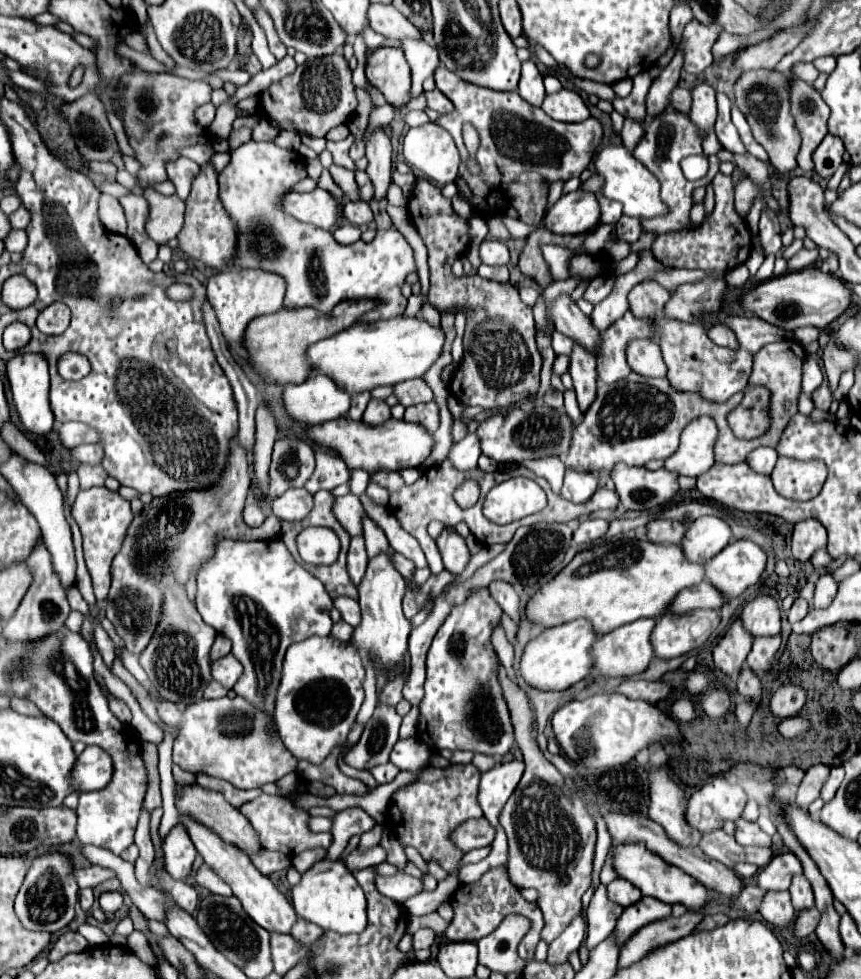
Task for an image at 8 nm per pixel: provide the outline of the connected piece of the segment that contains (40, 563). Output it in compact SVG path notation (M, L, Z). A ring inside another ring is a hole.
M44 544L36 546L26 562L28 562L32 574L34 574L34 582L28 588L26 596L22 598L16 614L4 626L4 632L2 634L4 634L4 638L8 642L38 642L40 638L46 638L50 634L56 634L64 626L64 622L66 622L66 618L70 614L66 592L62 592L62 586L60 586L54 570L52 570L50 554L44 548Z

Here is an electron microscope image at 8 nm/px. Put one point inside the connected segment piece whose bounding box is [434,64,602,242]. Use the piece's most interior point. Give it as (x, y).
(515, 137)

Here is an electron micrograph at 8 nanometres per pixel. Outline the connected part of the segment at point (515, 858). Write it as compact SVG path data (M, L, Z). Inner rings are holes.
M502 666L500 684L510 708L516 744L520 746L526 764L518 788L500 814L500 824L508 836L508 876L516 888L534 888L538 892L536 904L546 918L542 940L550 944L582 912L580 898L592 882L596 826L594 818L586 812L582 798L568 788L564 776L542 756L532 740L532 712L528 708L526 694L506 678L506 670Z

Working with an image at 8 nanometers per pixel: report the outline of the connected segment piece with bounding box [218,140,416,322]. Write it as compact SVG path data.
M246 142L240 148L236 148L232 154L230 164L218 174L220 184L220 200L226 208L226 212L232 216L232 220L238 226L238 258L232 262L234 268L264 268L278 272L286 278L288 290L284 298L284 308L300 308L300 306L314 306L316 310L330 312L338 302L350 300L350 298L374 298L382 306L376 306L372 312L364 314L362 320L380 320L390 316L400 316L406 310L406 298L400 294L400 286L404 284L406 276L410 272L416 272L414 254L410 244L404 240L404 236L396 230L378 230L376 238L372 242L354 242L348 246L342 246L334 240L334 236L326 230L320 230L312 224L298 222L296 218L290 218L278 210L278 200L300 180L306 178L302 156L294 150L278 148L272 142Z

